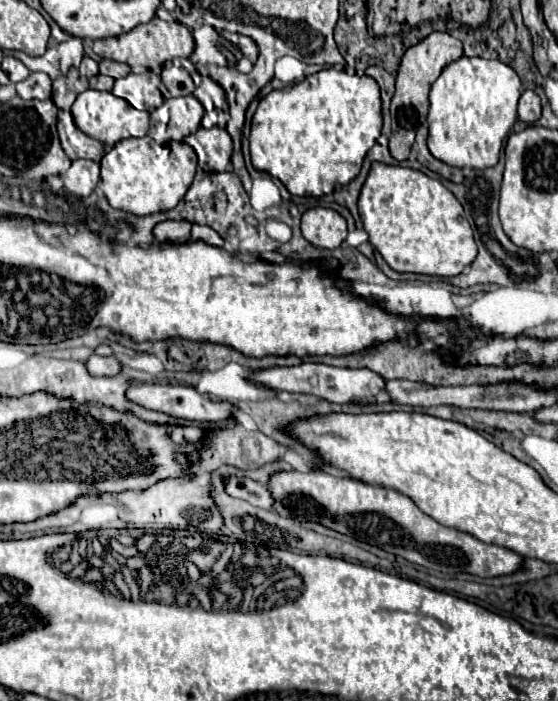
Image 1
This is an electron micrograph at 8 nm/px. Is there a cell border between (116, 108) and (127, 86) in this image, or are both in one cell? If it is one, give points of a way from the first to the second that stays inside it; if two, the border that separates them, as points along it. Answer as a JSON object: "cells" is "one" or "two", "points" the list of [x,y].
{"cells":"two","points":[[112,92],[116,97],[121,97],[123,100],[128,101],[128,103],[130,103],[130,105],[132,105],[134,109],[149,112]]}

